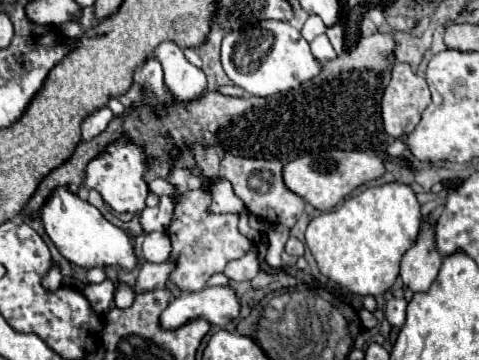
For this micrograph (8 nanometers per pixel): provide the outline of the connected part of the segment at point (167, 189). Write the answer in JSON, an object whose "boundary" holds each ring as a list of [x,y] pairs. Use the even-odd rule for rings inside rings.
{"boundary":[[[155,178],[155,180],[149,184],[149,190],[151,190],[153,194],[157,194],[157,196],[171,196],[171,198],[177,198],[177,196],[179,196],[177,188],[175,188],[169,180],[165,180],[165,178]]]}

